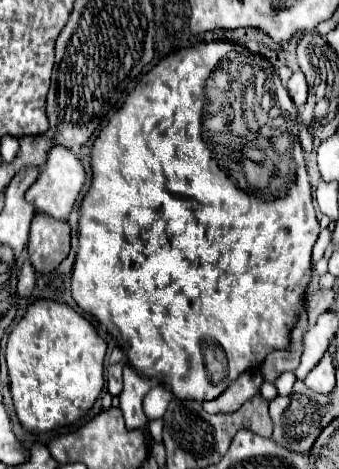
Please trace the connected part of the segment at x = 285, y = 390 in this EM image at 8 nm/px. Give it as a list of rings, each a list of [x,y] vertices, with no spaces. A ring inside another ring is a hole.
[[[281,373],[275,381],[275,387],[281,395],[289,395],[291,389],[293,389],[293,383],[295,383],[295,375],[293,373]]]

